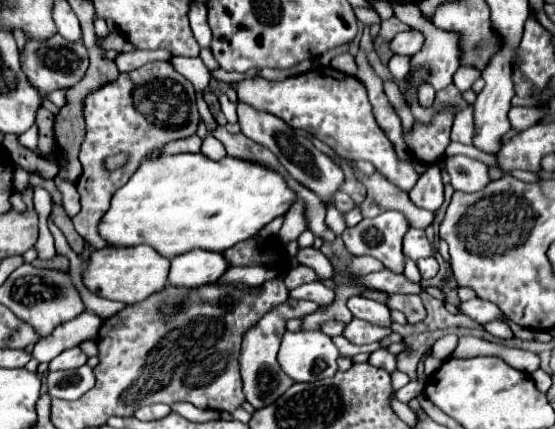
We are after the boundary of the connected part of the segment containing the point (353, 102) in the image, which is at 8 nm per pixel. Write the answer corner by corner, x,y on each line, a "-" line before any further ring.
318,66
280,82
270,82
264,78
242,80
236,84
236,92
238,100
250,104
252,108
282,118
294,130
312,132
318,140
330,146
340,160
352,164
358,160
366,160
374,164
376,172
386,176
388,182
396,184
404,192
410,192
412,186
418,182
418,172
414,164
398,158
392,142
376,124
372,116
372,106
368,102
366,86
354,76
342,74
334,68

